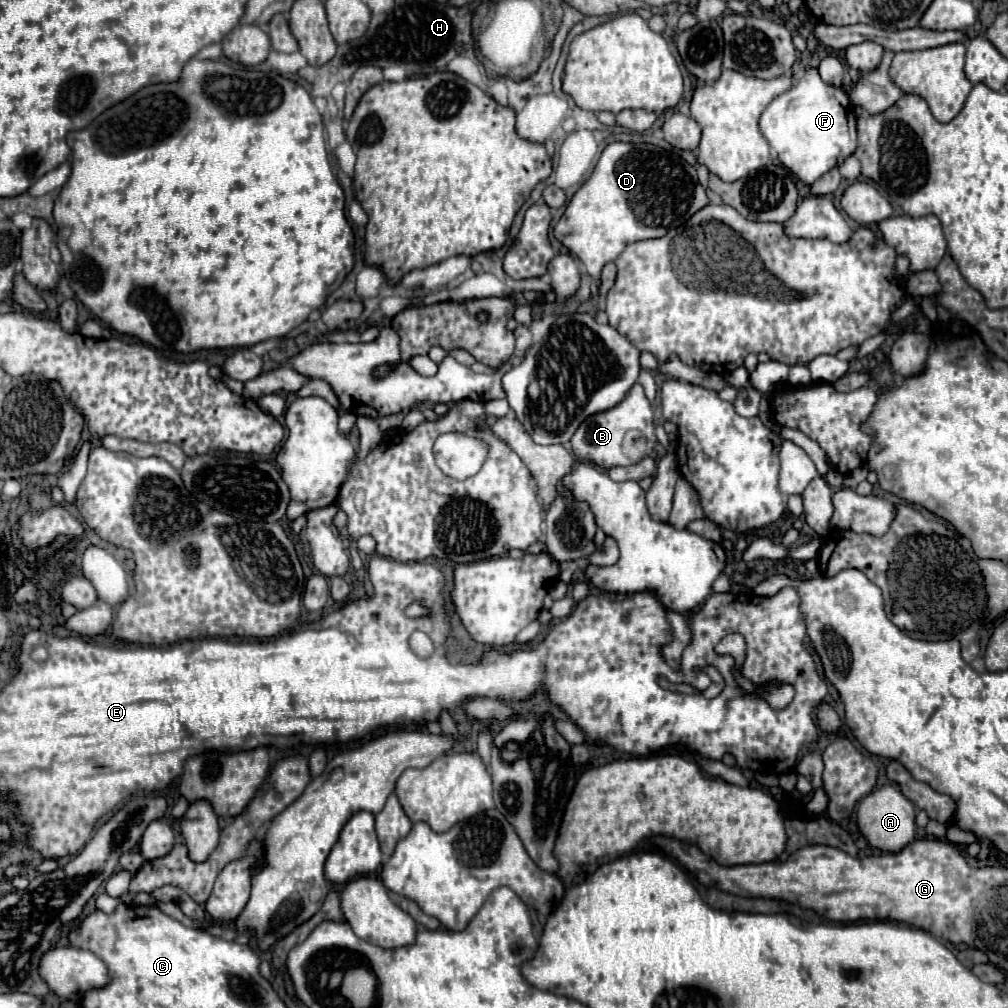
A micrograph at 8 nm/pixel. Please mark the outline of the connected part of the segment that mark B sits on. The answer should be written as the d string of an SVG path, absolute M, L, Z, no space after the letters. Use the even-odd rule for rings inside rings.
M633 384L633 388L627 392L627 396L617 406L583 420L583 424L577 428L577 432L571 438L571 446L573 446L577 460L593 462L605 470L613 468L613 466L629 466L629 464L633 464L633 458L627 456L627 452L625 452L627 448L623 446L623 440L625 440L627 432L641 430L645 426L653 426L653 408L643 392L643 386Z

